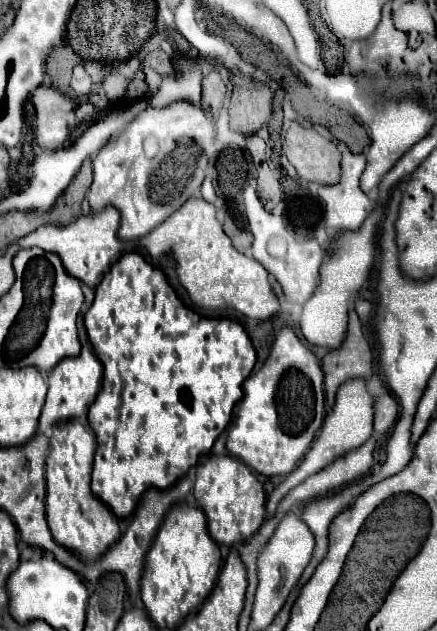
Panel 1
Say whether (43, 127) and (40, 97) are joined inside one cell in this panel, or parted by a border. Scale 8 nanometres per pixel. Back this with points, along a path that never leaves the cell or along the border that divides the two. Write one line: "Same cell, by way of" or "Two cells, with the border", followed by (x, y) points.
Same cell, by way of (43, 112)

